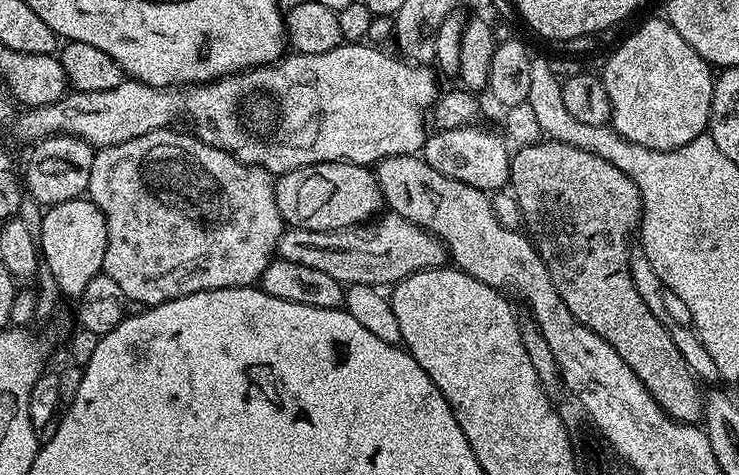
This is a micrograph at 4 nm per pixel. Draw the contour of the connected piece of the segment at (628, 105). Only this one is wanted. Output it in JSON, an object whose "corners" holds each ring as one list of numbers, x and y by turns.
{"corners":[[667,19,648,20,633,36,628,36,616,48,616,53,604,64,602,79,606,94,610,94,612,119,610,126,624,140,650,150,669,152,694,138,705,135,710,118,712,101,713,69,692,49,690,42,670,26]]}

